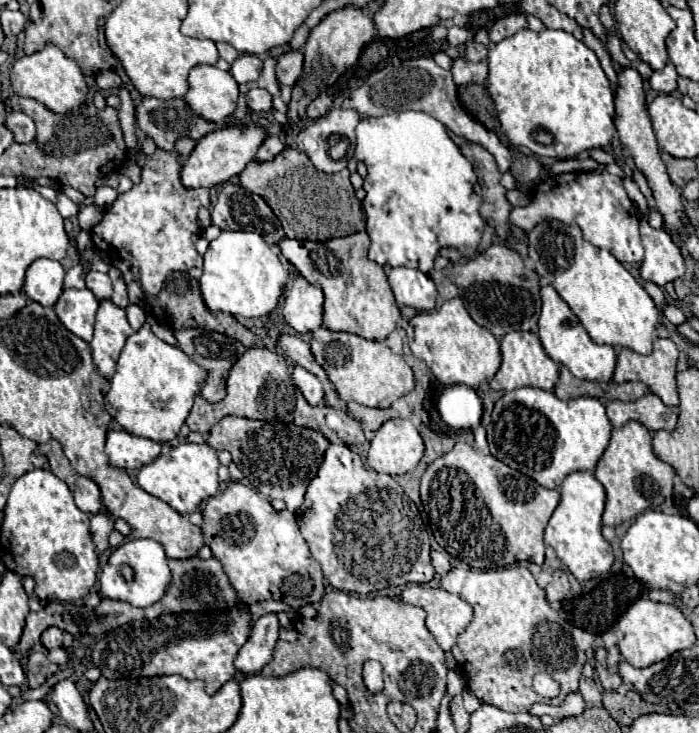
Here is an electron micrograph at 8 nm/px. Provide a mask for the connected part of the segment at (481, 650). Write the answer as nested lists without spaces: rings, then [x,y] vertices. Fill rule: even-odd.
[[[514,564],[494,570],[451,568],[441,578],[441,588],[459,594],[475,612],[473,622],[457,636],[453,656],[461,670],[469,674],[467,686],[481,704],[517,714],[527,712],[535,702],[559,706],[569,692],[577,690],[587,660],[585,652],[575,648],[565,622],[547,604],[545,590],[537,586],[526,566]],[[537,672],[545,672],[559,682],[561,690],[557,698],[535,694],[531,680]]]

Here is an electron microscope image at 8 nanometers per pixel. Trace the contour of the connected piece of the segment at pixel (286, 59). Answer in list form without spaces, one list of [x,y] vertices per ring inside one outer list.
[[[289,50],[281,56],[277,56],[277,66],[275,66],[275,74],[279,84],[285,86],[293,86],[297,82],[297,78],[303,72],[303,52],[301,50]]]

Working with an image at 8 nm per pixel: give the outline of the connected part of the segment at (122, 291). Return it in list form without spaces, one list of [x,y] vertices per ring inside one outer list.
[[[111,266],[111,270],[109,270],[109,278],[113,280],[113,298],[111,300],[117,306],[127,308],[127,304],[129,304],[129,300],[127,300],[127,284],[125,284],[121,272],[115,266]]]

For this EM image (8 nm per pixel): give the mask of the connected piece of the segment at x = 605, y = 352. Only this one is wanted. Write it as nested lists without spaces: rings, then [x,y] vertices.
[[[543,286],[541,288],[541,298],[543,298],[543,308],[539,316],[539,340],[545,348],[545,352],[557,362],[563,364],[571,370],[575,378],[581,380],[599,380],[599,382],[609,382],[617,364],[615,350],[611,346],[599,346],[595,344],[579,318],[573,314],[573,310],[567,306],[567,302],[557,294],[553,286]]]

